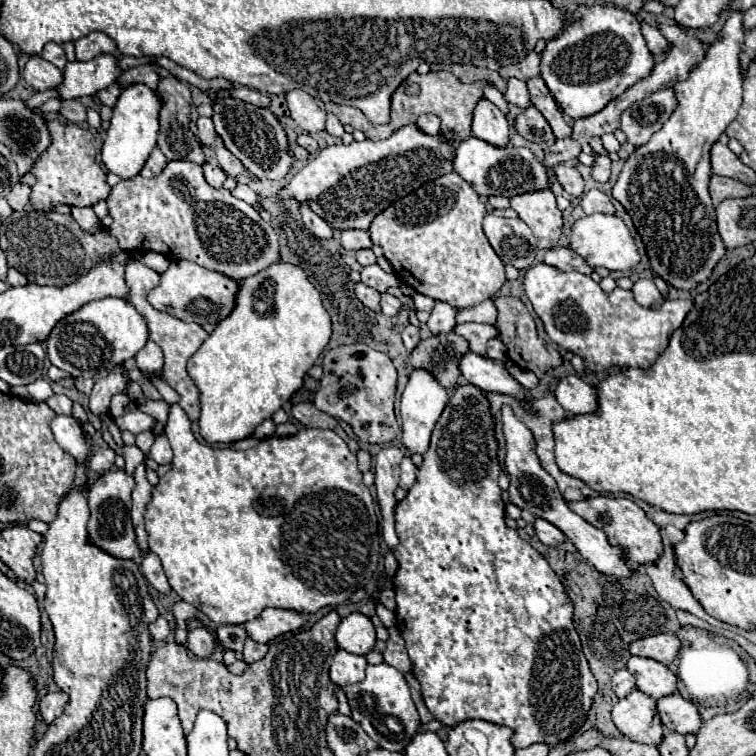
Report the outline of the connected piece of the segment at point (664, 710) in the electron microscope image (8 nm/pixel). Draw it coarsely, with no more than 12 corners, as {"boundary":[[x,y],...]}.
{"boundary":[[679,693],[661,697],[663,725],[697,735],[703,725],[697,705]]}

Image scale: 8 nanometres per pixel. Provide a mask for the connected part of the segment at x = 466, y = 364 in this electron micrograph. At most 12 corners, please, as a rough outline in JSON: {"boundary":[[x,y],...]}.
{"boundary":[[467,351],[459,361],[465,381],[481,391],[525,401],[521,385],[499,361]]}

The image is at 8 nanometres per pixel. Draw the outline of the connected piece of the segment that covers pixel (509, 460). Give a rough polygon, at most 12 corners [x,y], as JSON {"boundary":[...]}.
{"boundary":[[501,409],[511,501],[559,527],[601,573],[631,573],[607,535],[573,513],[533,433]]}

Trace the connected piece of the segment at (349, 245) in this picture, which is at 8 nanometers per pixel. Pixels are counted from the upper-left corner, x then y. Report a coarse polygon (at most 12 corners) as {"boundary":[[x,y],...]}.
{"boundary":[[345,229],[341,245],[357,251],[371,247],[369,233],[363,229]]}

